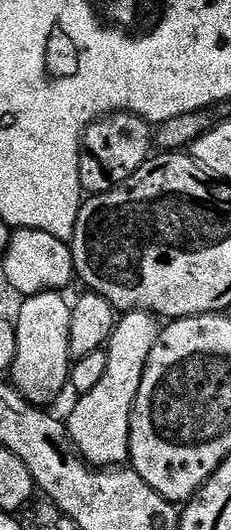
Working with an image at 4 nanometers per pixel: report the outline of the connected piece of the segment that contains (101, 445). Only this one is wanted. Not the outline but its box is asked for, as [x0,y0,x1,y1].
[65,312,160,470]

